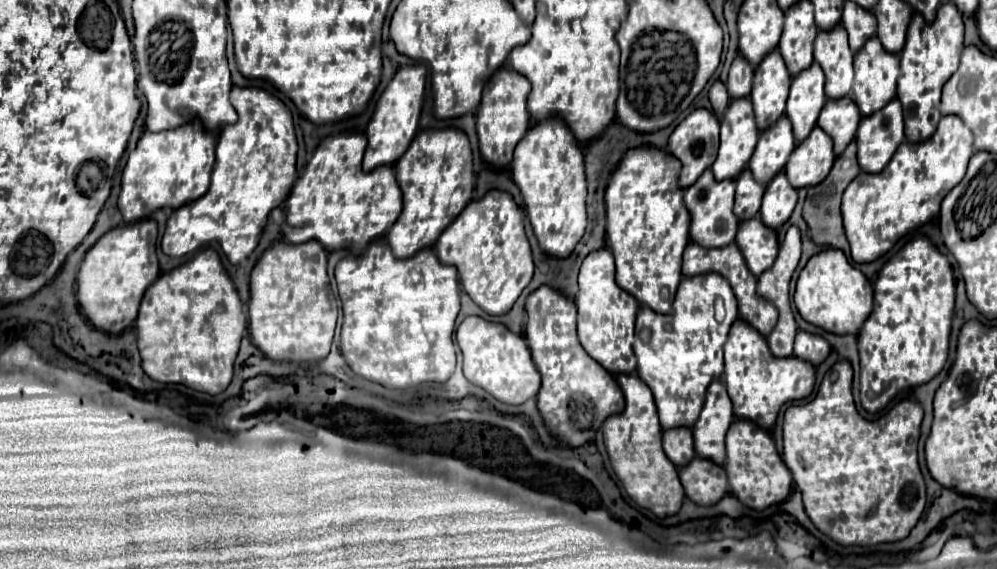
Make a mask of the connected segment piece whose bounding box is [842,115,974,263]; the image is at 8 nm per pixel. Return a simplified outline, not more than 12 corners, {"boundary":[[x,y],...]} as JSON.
{"boundary":[[960,117],[842,197],[856,263],[940,213],[974,153]]}

